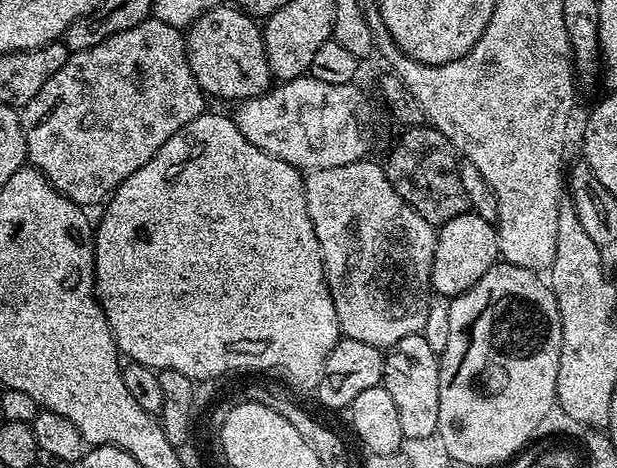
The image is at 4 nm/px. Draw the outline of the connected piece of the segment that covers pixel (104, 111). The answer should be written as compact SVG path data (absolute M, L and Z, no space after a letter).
M151 16L145 22L135 24L135 28L127 28L127 32L119 32L103 40L103 44L95 44L95 48L72 51L67 64L63 64L63 68L59 68L59 72L55 72L55 76L51 76L51 80L47 80L47 84L43 84L39 93L31 96L31 100L20 111L21 131L27 144L27 158L33 169L39 171L60 194L70 198L76 206L90 208L89 206L95 205L96 202L104 203L117 186L123 184L127 176L131 176L131 172L143 168L143 164L147 164L147 160L151 160L151 156L155 156L155 152L159 152L159 148L163 148L163 144L167 144L167 140L171 140L171 136L175 136L179 128L191 124L191 120L206 113L207 95L191 72L191 64L185 51L185 39L186 35L178 27L163 24L163 20Z

